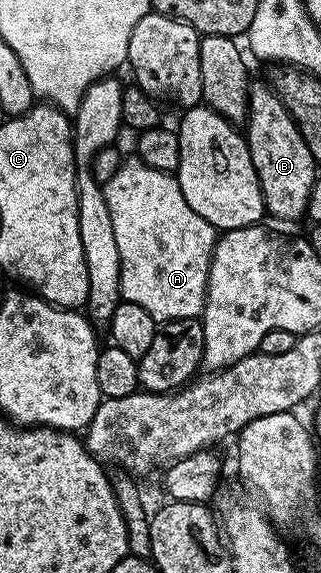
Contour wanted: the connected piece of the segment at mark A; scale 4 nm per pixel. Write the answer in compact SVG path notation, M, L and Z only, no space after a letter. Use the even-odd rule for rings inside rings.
M126 158L119 165L119 170L116 171L115 177L111 177L111 181L104 183L103 190L107 197L107 209L111 209L111 225L115 225L115 241L119 244L122 300L127 303L140 305L142 309L147 309L147 313L151 313L151 317L158 325L170 323L171 321L179 321L180 319L198 318L205 309L209 266L213 260L213 246L217 243L217 236L219 234L217 228L212 227L207 221L203 221L203 217L199 217L195 213L195 209L191 209L191 205L187 205L187 197L183 197L183 189L179 189L179 181L177 180L176 174L168 171L160 171L159 169L151 169L151 165L147 165L139 158Z

